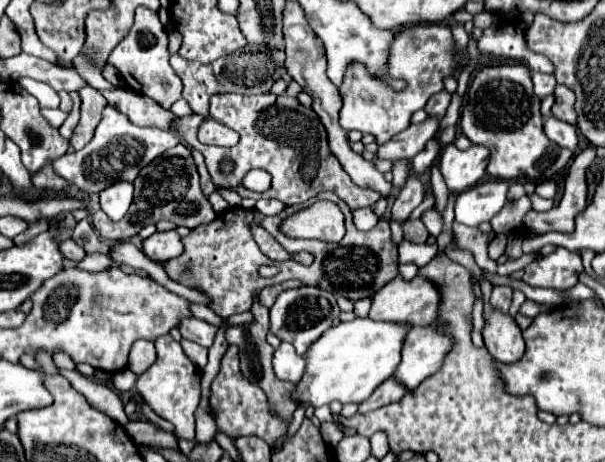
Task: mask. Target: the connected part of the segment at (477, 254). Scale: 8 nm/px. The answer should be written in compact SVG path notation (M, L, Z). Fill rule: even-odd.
M453 221L453 233L455 233L457 247L459 249L469 249L473 253L473 257L475 257L475 263L481 269L487 269L491 273L497 271L497 263L491 261L489 255L487 255L487 247L489 247L491 239L495 237L495 231L483 233L477 227L467 227L467 225L461 225L461 223Z

